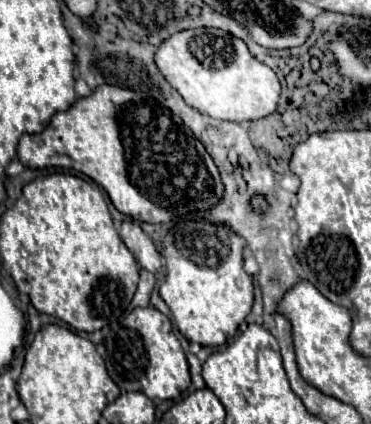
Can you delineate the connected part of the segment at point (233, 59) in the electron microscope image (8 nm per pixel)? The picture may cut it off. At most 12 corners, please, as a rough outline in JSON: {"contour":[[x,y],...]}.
{"contour":[[184,30],[156,66],[216,120],[276,110],[276,72],[244,40]]}

